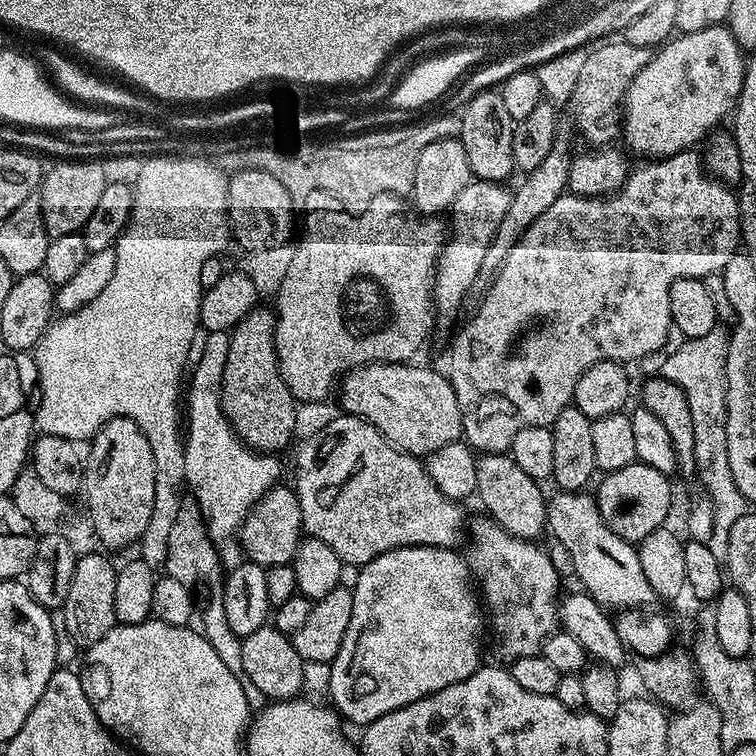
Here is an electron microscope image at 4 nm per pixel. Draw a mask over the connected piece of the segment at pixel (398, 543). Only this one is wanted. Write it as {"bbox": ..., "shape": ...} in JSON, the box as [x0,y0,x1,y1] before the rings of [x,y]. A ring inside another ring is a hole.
{"bbox":[294,414,466,566],"shape":[[[339,414],[324,424],[296,452],[294,491],[301,504],[303,531],[318,538],[338,554],[341,564],[363,566],[386,551],[398,547],[456,546],[466,532],[464,512],[428,477],[428,469],[417,457],[401,452],[378,429],[361,416]]]}

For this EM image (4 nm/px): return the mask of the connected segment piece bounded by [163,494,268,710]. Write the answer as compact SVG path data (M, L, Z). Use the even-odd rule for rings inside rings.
M186 494L178 510L177 520L173 523L172 531L169 535L169 549L167 550L166 562L164 563L165 575L177 579L188 587L196 586L198 582L204 582L205 586L216 592L216 596L210 597L202 612L202 635L210 642L217 651L218 658L221 658L234 678L238 678L241 683L242 694L246 697L249 709L259 710L268 703L267 696L258 689L258 686L247 676L247 671L243 669L242 638L238 637L230 629L230 622L227 621L224 597L220 595L224 590L224 577L226 570L217 554L214 544L207 532L201 509L195 497Z

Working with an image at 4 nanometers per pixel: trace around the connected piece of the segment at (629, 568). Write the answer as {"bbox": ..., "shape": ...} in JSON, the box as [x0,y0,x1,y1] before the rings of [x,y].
{"bbox":[547,491,653,610],"shape":[[[557,491],[556,497],[548,500],[548,522],[547,531],[551,539],[562,542],[566,550],[570,553],[570,562],[574,562],[575,579],[580,579],[583,591],[589,596],[593,596],[605,609],[620,608],[619,610],[640,610],[653,603],[652,587],[650,582],[646,582],[646,574],[642,574],[642,562],[638,562],[636,553],[637,545],[631,544],[628,540],[618,538],[606,526],[602,514],[598,510],[595,499],[584,492],[562,492]]]}

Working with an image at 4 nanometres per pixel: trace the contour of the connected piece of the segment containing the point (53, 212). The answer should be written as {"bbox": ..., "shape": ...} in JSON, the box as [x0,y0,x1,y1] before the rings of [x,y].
{"bbox":[38,158,110,237],"shape":[[[68,158],[63,162],[56,162],[49,172],[47,169],[43,173],[38,195],[49,237],[74,234],[83,229],[102,195],[102,190],[106,190],[110,182],[110,176],[104,173],[103,166],[105,165],[99,159]]]}

